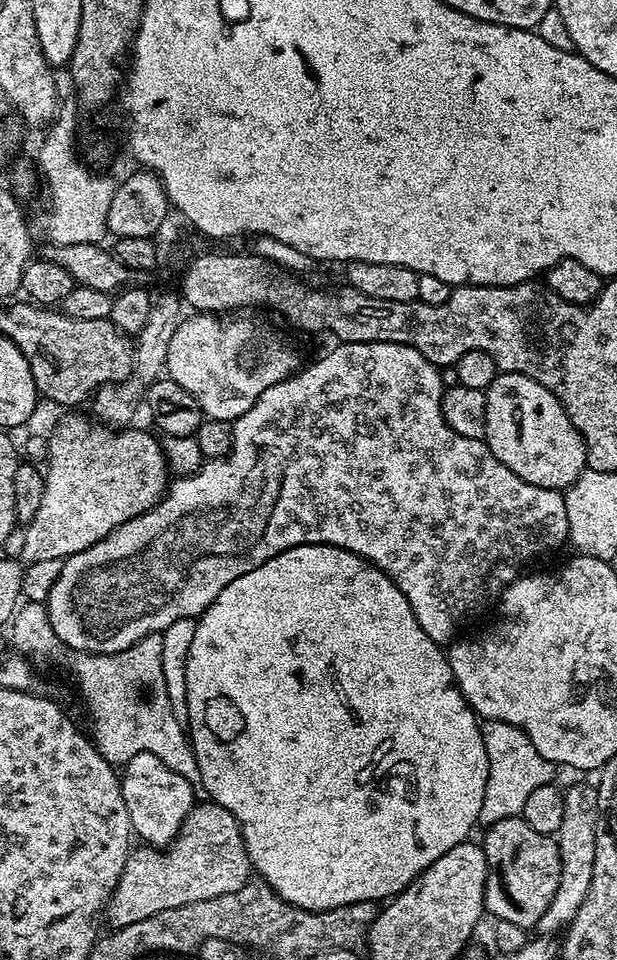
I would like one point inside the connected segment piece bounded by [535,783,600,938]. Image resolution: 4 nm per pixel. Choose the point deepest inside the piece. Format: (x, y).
(576, 838)

